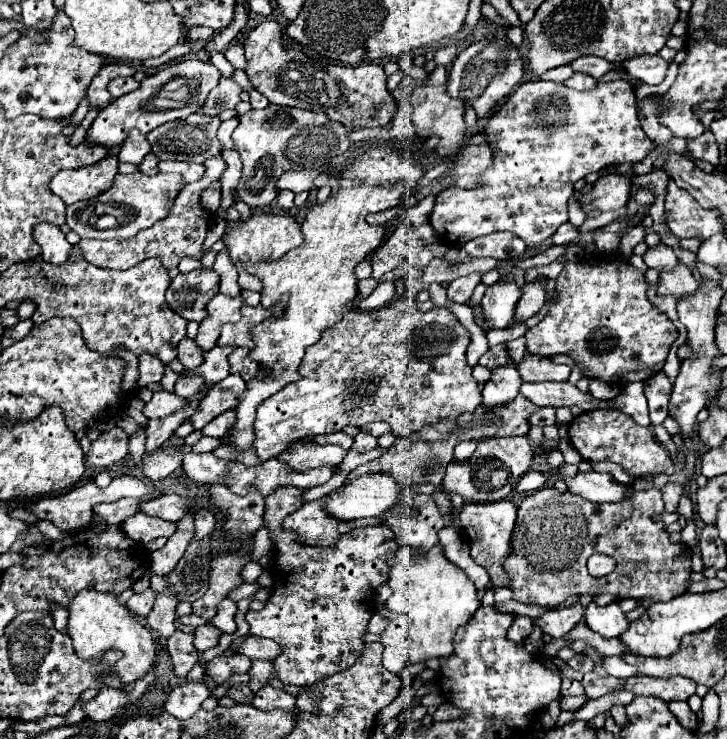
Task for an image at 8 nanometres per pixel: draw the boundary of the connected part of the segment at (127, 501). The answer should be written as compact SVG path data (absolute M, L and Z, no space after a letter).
M123 498L119 502L111 502L111 504L97 504L93 508L93 514L97 518L101 518L105 524L121 524L127 516L133 516L139 508L141 500L135 498Z

